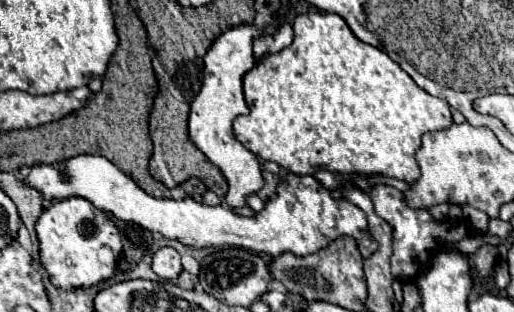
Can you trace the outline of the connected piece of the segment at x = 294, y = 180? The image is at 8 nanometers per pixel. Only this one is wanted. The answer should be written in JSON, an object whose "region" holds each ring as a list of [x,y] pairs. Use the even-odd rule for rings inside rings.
{"region":[[[88,153],[64,159],[60,163],[32,165],[30,173],[26,175],[26,179],[22,179],[22,183],[42,193],[46,201],[84,197],[94,207],[112,213],[122,221],[132,221],[148,231],[162,233],[166,239],[176,239],[192,249],[230,245],[256,253],[264,251],[272,257],[284,251],[292,251],[294,255],[310,255],[322,247],[328,247],[332,241],[336,241],[336,237],[342,235],[356,239],[364,259],[368,259],[380,247],[378,241],[372,237],[366,213],[360,207],[352,205],[346,197],[334,199],[330,189],[322,187],[316,177],[294,175],[290,171],[280,177],[280,183],[276,185],[276,195],[270,197],[264,209],[254,217],[236,215],[224,205],[210,207],[206,203],[198,203],[194,197],[186,197],[180,201],[150,197],[106,157]]]}

